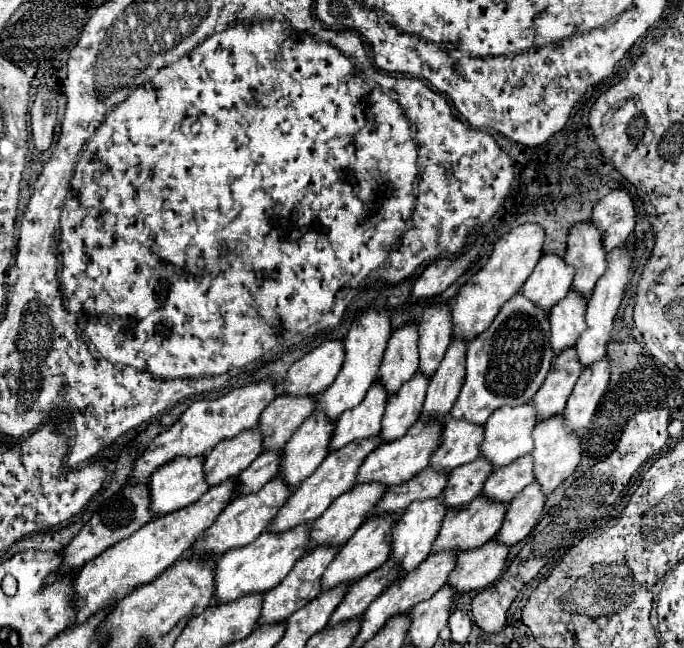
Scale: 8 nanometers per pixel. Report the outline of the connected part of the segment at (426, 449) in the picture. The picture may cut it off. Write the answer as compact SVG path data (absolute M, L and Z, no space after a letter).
M415 423L401 439L379 445L375 451L371 451L371 455L363 459L357 473L357 483L381 483L385 487L397 487L411 481L427 467L427 457L431 455L431 449L435 449L435 441L439 441L439 429L435 429L435 425Z

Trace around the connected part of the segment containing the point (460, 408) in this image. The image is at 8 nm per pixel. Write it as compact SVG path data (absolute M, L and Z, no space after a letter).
M523 295L511 297L487 333L483 333L479 341L467 345L467 375L461 395L451 409L451 417L483 425L493 411L505 405L517 407L529 403L545 381L551 361L547 313L539 313Z

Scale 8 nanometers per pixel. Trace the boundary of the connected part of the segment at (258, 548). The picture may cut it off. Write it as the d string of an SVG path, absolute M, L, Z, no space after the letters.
M299 525L299 529L291 529L291 533L281 533L281 537L267 537L267 531L259 535L251 545L243 549L233 549L223 555L215 563L215 603L231 603L245 595L267 593L277 587L283 577L293 569L295 561L303 557L303 549L307 547L307 525Z

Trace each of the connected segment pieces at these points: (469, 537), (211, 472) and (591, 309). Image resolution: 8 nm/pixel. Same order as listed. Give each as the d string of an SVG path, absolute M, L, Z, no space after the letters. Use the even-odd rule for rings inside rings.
M475 497L471 503L467 503L461 509L449 509L441 523L439 535L433 541L431 553L443 553L443 551L463 553L485 545L499 531L503 523L503 513L505 513L505 505L491 505L491 501L483 501L483 497Z
M255 429L243 431L233 439L217 443L203 455L203 473L207 485L215 487L229 477L235 477L235 473L247 469L247 465L259 457L259 449L259 433L255 433Z
M619 247L611 253L607 253L609 257L609 267L605 271L605 275L597 281L595 285L595 293L587 303L587 329L583 331L583 335L579 337L579 341L575 343L577 355L579 355L579 363L583 367L589 367L595 361L601 361L607 355L607 341L611 337L611 327L613 327L613 319L617 313L617 307L621 305L623 299L623 291L627 285L627 277L631 273L631 259L633 259L633 247Z

